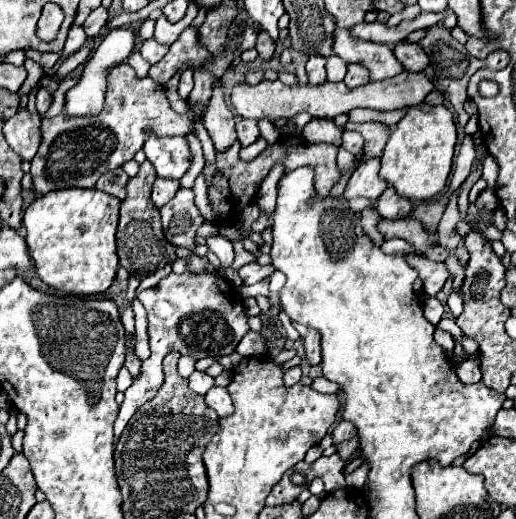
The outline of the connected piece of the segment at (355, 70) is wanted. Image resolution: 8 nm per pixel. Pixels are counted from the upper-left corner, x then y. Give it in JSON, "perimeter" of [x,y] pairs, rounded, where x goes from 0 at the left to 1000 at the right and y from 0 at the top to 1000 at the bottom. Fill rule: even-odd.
{"perimeter":[[[680,123],[680,127],[672,127],[672,146],[665,158],[672,162],[672,170],[692,170],[692,166],[715,158],[715,139],[696,123]]]}

